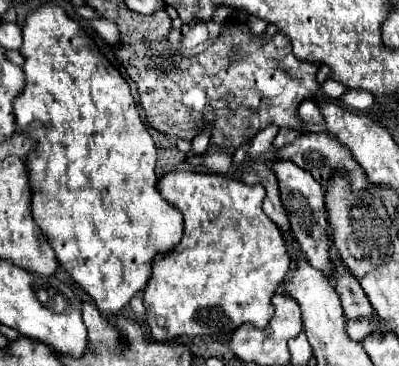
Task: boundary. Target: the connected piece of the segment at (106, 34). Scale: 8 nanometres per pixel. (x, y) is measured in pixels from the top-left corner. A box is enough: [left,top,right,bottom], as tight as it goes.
[90,19,119,45]

